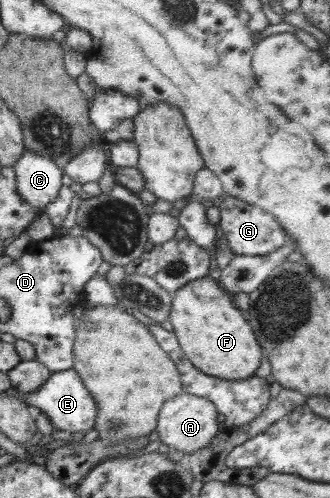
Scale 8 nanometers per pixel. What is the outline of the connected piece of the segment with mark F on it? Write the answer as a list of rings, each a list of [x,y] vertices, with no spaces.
[[[215,273],[193,280],[173,293],[170,322],[182,352],[197,370],[221,380],[243,380],[255,374],[261,364],[263,349],[259,347],[246,313],[232,302],[232,295],[221,287]]]

